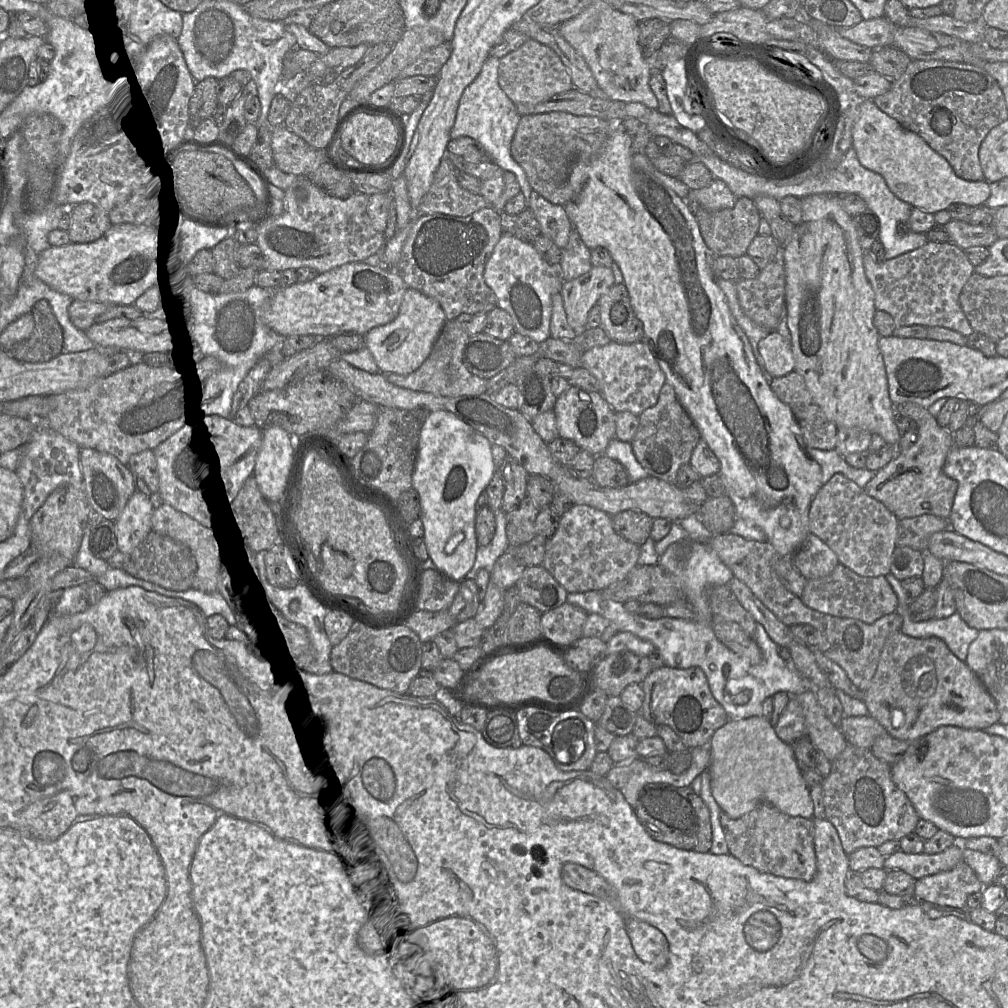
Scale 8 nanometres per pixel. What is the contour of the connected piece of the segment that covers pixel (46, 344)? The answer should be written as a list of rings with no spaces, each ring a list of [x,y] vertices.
[[[46,300],[36,302],[30,314],[34,319],[31,335],[6,350],[14,359],[22,362],[47,362],[62,352],[62,330]]]

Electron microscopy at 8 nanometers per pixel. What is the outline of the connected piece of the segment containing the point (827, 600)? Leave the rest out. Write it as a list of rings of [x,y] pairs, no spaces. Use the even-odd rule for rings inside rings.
[[[839,563],[827,576],[807,580],[800,596],[811,609],[839,618],[852,618],[872,624],[883,616],[894,613],[898,598],[885,576],[863,577]]]

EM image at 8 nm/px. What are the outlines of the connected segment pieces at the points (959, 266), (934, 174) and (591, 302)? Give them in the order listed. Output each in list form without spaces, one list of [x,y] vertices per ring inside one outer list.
[[[927,241],[920,248],[883,262],[877,262],[870,253],[864,252],[863,266],[875,293],[876,310],[888,312],[893,317],[896,327],[910,325],[944,327],[966,337],[973,332],[959,305],[959,296],[963,286],[974,273],[974,267],[965,256],[964,251],[955,244]]]
[[[873,99],[858,100],[858,118],[852,129],[852,147],[861,165],[880,174],[897,198],[924,212],[934,214],[946,210],[954,203],[978,207],[985,204],[990,196],[989,182],[967,181],[958,177],[943,156],[935,152],[919,135],[905,129],[897,120],[881,111]]]
[[[592,266],[587,273],[564,281],[561,294],[567,321],[577,333],[585,330],[590,310],[614,284],[612,268],[601,266]]]

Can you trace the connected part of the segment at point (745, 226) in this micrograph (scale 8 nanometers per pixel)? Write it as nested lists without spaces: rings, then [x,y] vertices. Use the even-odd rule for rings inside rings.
[[[738,197],[733,208],[708,210],[700,205],[690,205],[698,222],[705,244],[716,257],[745,255],[753,238],[758,235],[761,215],[753,201],[748,197]]]

